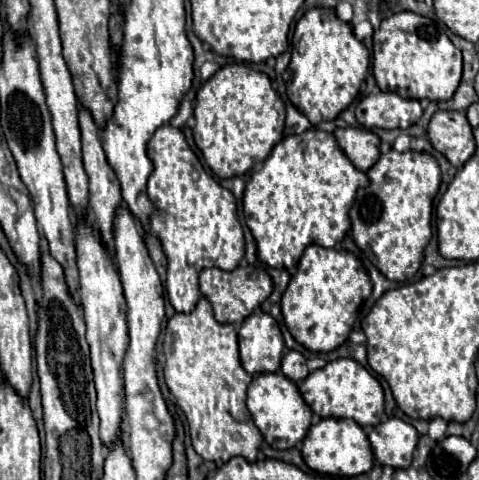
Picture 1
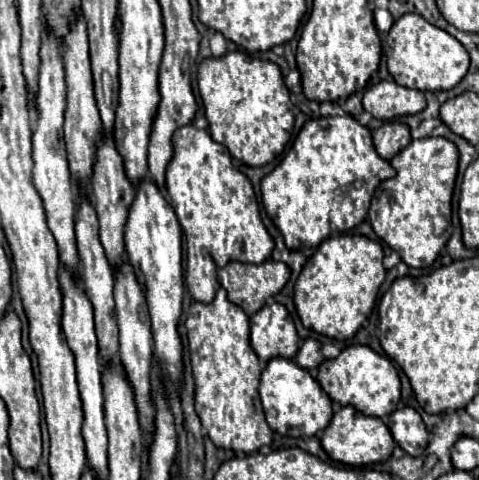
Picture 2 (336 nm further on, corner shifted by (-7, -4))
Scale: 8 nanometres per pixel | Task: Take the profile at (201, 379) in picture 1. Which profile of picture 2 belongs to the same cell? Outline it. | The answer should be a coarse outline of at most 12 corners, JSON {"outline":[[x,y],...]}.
{"outline":[[219,289],[185,325],[195,411],[213,445],[257,453],[273,431],[249,317]]}

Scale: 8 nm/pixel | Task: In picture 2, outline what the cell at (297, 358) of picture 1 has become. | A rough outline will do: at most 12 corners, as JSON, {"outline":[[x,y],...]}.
{"outline":[[307,339],[295,361],[303,369],[315,369],[323,361],[319,341]]}

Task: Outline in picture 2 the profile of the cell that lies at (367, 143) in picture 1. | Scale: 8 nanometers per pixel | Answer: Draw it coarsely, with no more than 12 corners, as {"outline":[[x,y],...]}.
{"outline":[[383,123],[373,131],[381,159],[391,159],[411,141],[403,123]]}

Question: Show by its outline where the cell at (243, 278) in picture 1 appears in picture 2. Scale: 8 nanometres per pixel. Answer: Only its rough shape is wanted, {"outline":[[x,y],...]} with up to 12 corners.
{"outline":[[227,263],[217,279],[249,317],[277,295],[289,267]]}

